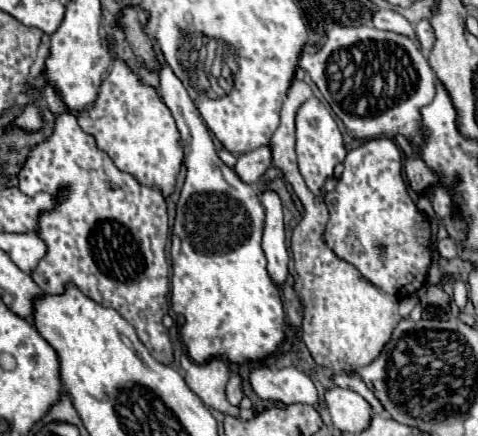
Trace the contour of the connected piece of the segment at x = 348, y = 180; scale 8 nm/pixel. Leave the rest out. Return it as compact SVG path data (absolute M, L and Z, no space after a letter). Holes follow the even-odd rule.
M389 138L369 140L351 150L343 166L345 170L337 188L325 194L325 204L329 208L325 242L339 258L357 266L369 282L387 294L417 292L425 284L427 268L431 264L431 232L427 218L407 194L399 148ZM355 240L363 248L361 254L347 248L353 246Z

